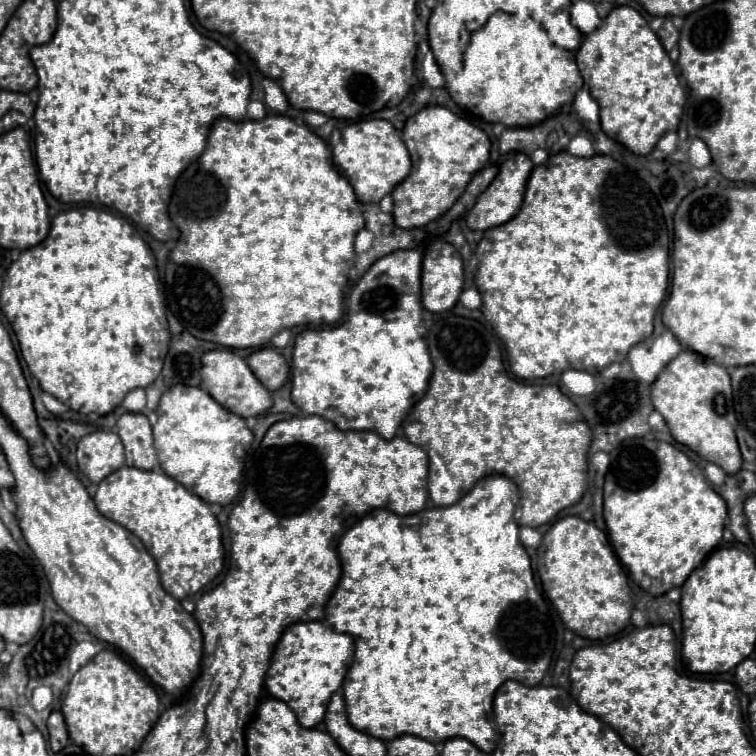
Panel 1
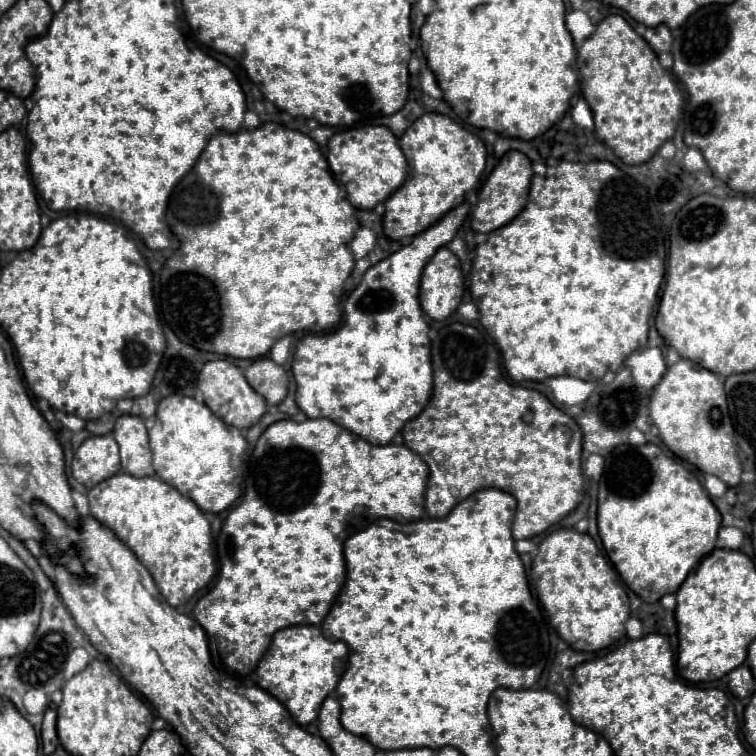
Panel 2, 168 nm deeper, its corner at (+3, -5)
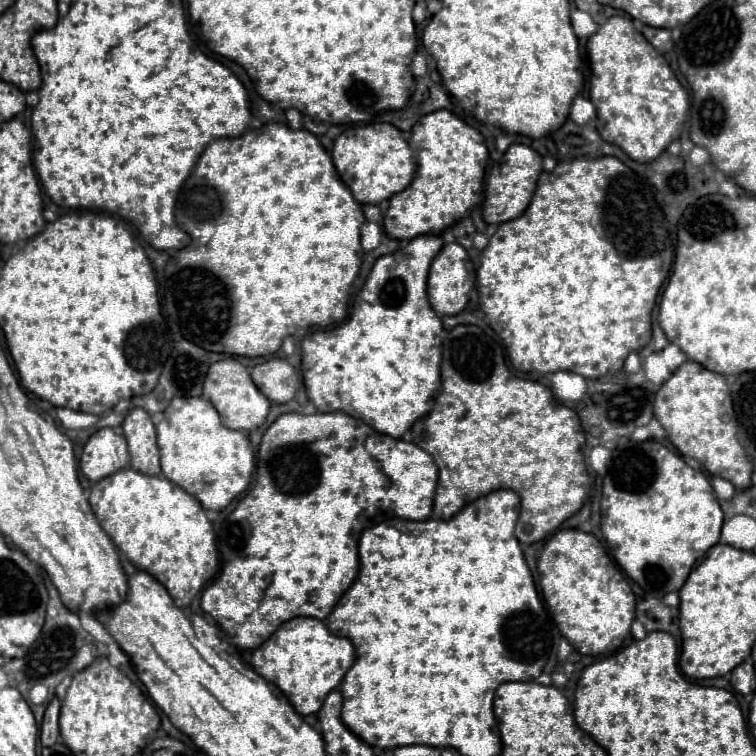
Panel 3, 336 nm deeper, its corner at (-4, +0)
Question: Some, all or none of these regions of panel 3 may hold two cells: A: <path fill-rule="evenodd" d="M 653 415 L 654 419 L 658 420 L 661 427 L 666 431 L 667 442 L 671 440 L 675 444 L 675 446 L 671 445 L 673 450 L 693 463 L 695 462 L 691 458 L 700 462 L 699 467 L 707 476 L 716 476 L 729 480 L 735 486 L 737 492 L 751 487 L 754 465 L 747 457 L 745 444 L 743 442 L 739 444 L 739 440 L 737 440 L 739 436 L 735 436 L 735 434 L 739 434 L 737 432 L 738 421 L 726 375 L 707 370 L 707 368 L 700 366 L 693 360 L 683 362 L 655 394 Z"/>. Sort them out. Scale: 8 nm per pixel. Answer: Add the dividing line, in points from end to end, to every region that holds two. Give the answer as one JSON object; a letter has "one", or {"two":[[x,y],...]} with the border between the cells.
{"A":"one"}

